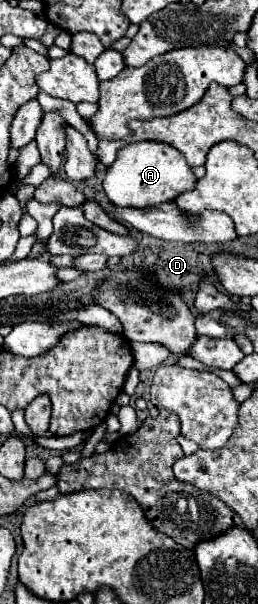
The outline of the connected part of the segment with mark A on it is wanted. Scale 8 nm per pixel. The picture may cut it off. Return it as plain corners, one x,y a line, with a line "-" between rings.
133,142
117,152
115,162
107,168
103,190
109,200
123,208
149,208
175,200
179,194
195,188
195,174
187,166
183,154
165,142

